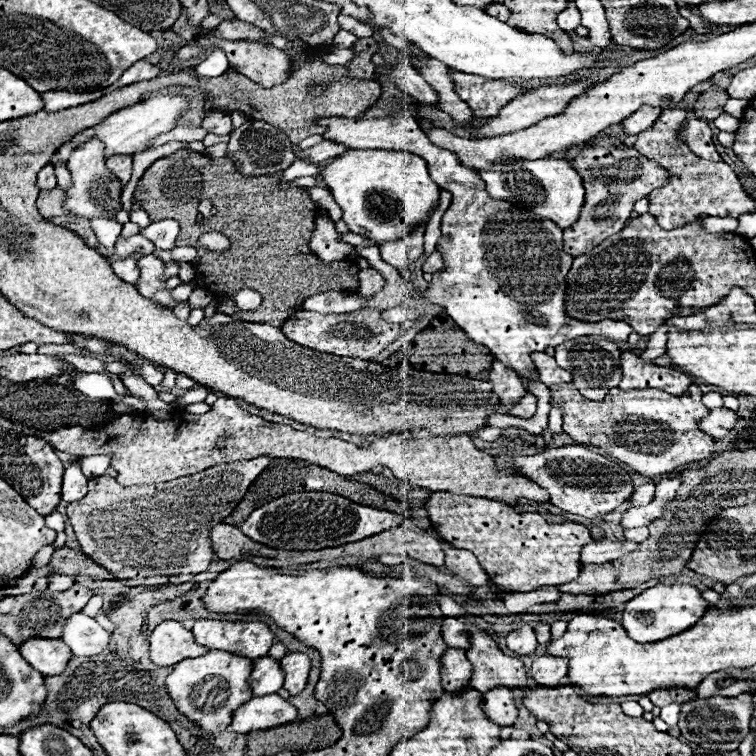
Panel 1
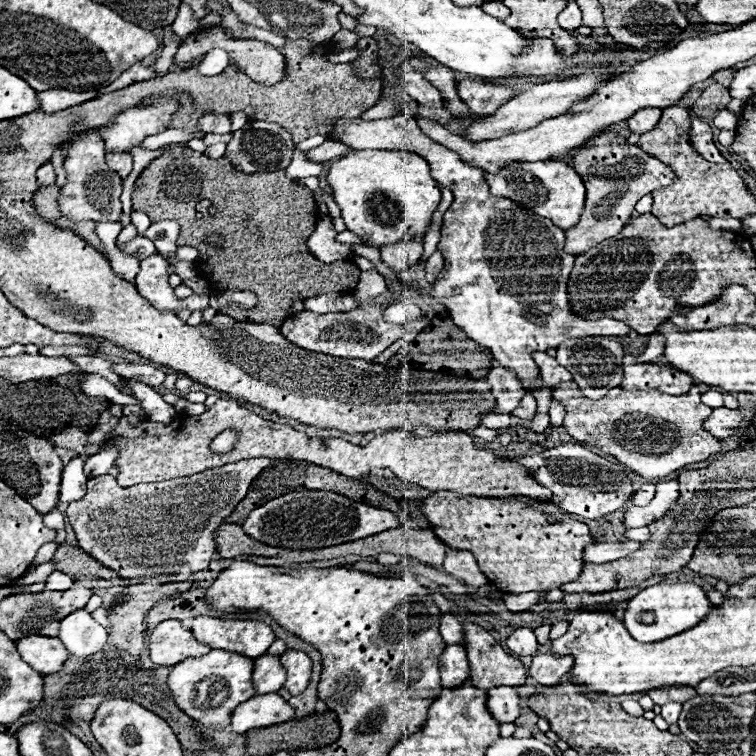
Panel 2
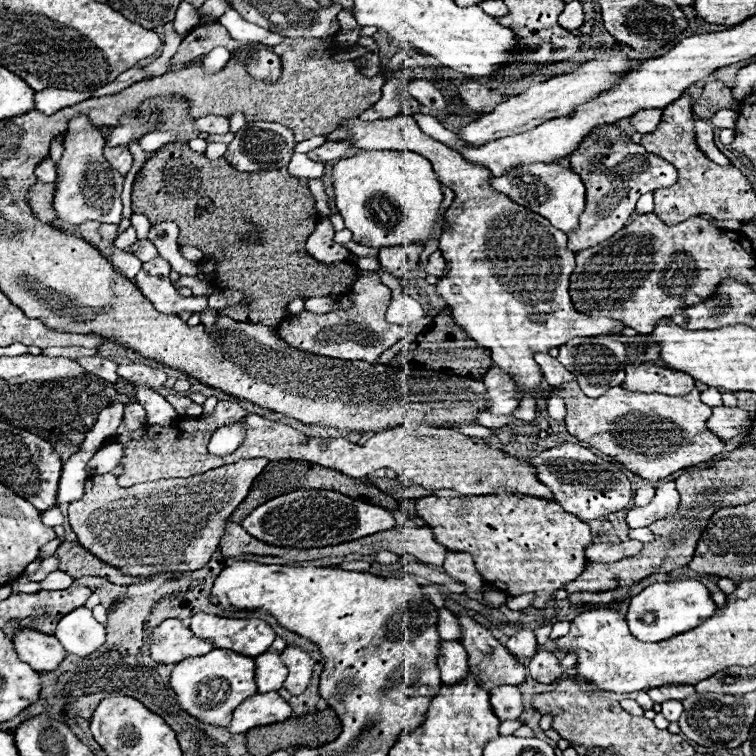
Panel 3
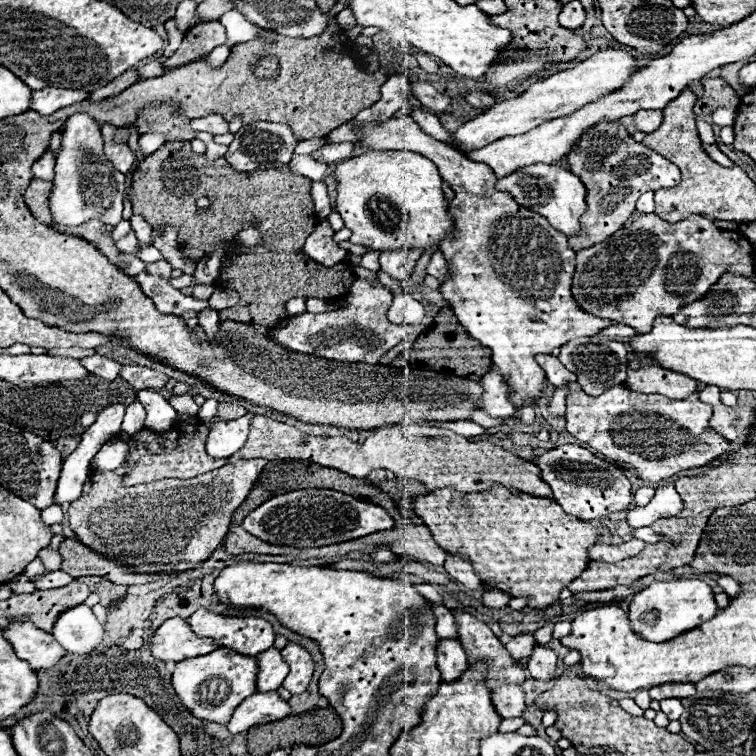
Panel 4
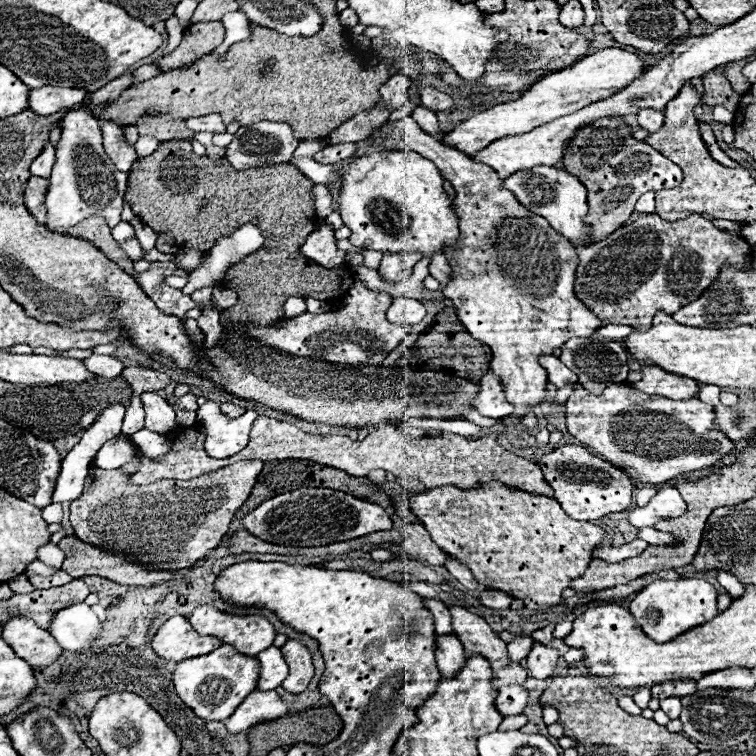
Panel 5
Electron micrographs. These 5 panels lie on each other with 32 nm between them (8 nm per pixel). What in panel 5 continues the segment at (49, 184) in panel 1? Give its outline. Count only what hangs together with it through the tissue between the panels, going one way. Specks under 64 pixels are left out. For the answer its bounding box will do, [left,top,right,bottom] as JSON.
[30,142,54,178]

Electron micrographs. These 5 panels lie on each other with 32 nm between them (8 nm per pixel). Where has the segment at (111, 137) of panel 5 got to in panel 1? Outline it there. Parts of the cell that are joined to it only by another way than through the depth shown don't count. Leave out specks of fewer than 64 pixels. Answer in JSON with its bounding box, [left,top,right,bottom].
[106,156,132,186]

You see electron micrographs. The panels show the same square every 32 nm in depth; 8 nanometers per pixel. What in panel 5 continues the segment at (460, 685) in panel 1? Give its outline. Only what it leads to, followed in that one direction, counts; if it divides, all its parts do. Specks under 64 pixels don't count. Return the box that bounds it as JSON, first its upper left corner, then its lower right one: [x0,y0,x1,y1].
[436,636,466,678]

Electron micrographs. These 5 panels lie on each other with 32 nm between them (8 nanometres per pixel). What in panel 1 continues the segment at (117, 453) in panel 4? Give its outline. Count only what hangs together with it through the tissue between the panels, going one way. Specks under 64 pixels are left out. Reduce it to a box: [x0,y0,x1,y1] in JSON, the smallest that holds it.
[82,454,112,478]

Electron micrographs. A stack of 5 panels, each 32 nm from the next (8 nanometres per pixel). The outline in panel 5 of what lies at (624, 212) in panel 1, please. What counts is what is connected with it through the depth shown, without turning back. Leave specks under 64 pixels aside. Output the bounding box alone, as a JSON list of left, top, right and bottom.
[564,116,682,242]

